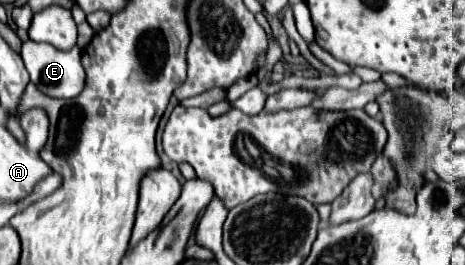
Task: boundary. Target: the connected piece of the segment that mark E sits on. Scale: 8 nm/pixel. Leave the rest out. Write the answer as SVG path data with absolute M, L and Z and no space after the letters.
M24 41L22 43L22 51L20 51L26 69L30 73L30 81L46 95L54 97L54 99L70 99L76 97L82 87L84 87L84 67L82 67L82 49L80 47L72 47L68 51L60 51L52 45L46 43L34 43L34 41Z

